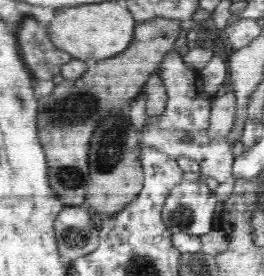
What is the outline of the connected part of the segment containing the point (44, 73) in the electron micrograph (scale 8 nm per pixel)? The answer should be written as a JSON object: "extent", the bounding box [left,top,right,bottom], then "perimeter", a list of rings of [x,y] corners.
{"extent":[18,19,72,79],"perimeter":[[[24,19],[18,29],[18,49],[22,51],[22,59],[27,70],[34,75],[33,79],[52,79],[64,63],[72,61],[70,53],[56,49],[46,35],[46,27],[34,19]]]}

